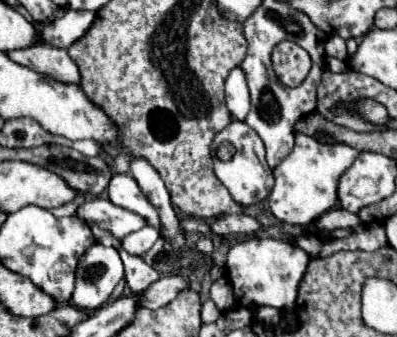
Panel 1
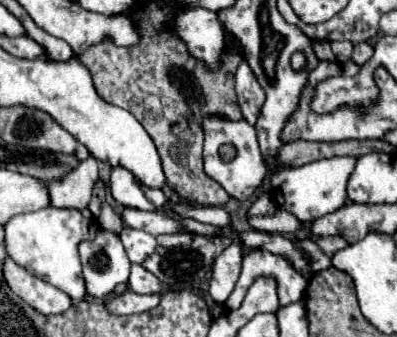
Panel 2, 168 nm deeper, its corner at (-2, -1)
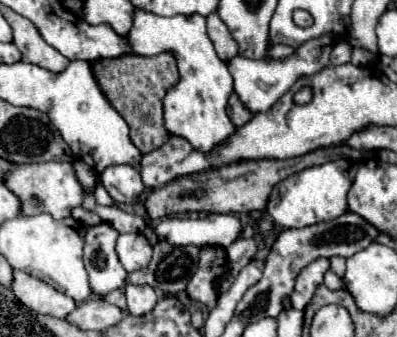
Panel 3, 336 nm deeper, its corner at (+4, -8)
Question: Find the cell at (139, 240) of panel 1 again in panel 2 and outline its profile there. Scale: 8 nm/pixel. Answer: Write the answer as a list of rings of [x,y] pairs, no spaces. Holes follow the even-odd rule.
[[[125,227],[121,231],[121,241],[123,241],[123,247],[125,247],[131,263],[143,263],[157,247],[155,237],[149,235],[147,231],[139,231],[139,229]]]

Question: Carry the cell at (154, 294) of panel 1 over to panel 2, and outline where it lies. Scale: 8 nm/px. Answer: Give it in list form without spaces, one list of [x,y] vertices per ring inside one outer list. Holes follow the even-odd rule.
[[[131,289],[125,291],[119,297],[113,297],[111,301],[107,301],[107,309],[111,309],[111,313],[119,313],[119,315],[133,315],[133,313],[143,313],[143,311],[151,311],[159,305],[163,297],[161,293],[153,293],[153,295],[137,295]]]

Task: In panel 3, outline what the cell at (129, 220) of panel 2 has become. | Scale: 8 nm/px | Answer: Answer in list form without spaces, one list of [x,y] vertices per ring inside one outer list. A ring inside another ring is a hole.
[[[209,214],[205,218],[165,218],[155,226],[159,240],[175,246],[231,246],[241,236],[235,214]]]

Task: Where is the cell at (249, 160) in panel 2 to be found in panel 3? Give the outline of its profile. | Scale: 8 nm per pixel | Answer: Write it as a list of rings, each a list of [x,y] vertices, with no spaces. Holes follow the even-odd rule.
[[[135,10],[133,28],[127,36],[131,44],[131,52],[140,56],[154,56],[162,52],[171,52],[177,58],[179,66],[179,82],[171,86],[163,98],[163,118],[165,128],[171,134],[185,136],[193,148],[201,152],[213,150],[217,144],[225,142],[233,134],[233,124],[227,116],[227,100],[233,92],[233,78],[227,70],[227,62],[223,62],[205,28],[205,18],[199,14],[191,16],[157,16],[153,12]]]

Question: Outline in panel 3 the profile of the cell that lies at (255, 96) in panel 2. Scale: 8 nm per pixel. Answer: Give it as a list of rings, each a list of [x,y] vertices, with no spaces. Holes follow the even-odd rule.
[[[319,36],[319,38],[311,38],[307,42],[303,42],[301,46],[295,48],[295,52],[287,58],[275,60],[275,58],[263,58],[263,60],[251,60],[251,58],[243,58],[243,56],[235,56],[231,58],[229,64],[229,72],[235,80],[235,92],[239,94],[241,102],[253,112],[265,112],[269,110],[285,92],[289,92],[289,88],[301,78],[301,76],[313,76],[319,70],[329,66],[329,54],[331,54],[331,42],[335,42],[335,38],[331,36]]]

